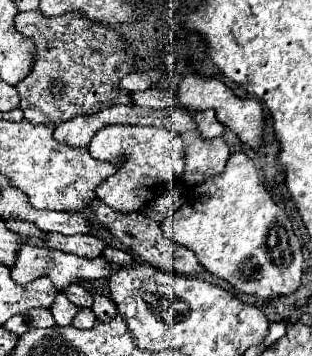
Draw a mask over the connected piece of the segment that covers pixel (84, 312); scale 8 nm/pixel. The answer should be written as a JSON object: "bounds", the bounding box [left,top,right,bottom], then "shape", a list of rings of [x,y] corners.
{"bounds":[73,307,97,329],"shape":[[[87,307],[85,309],[79,309],[77,315],[73,317],[73,325],[79,327],[79,329],[91,329],[95,325],[95,321],[97,321],[95,313],[91,309],[87,309]]]}

